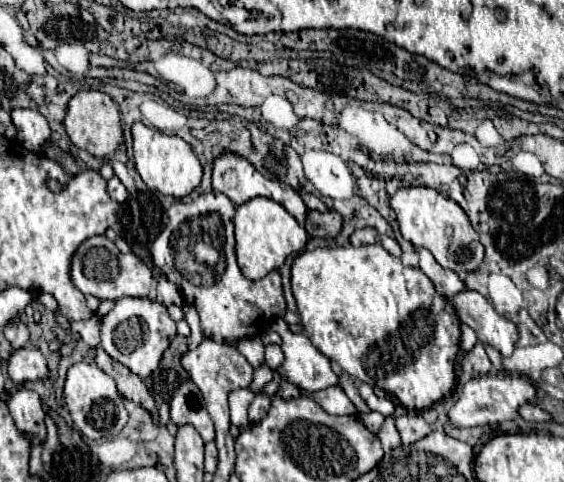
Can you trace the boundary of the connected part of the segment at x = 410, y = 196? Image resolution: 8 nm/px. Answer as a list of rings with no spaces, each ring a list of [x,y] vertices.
[[[403,187],[391,195],[391,209],[397,213],[403,239],[411,241],[415,249],[429,249],[441,267],[455,273],[477,271],[483,261],[483,245],[477,231],[471,227],[467,213],[455,201],[443,197],[431,187]]]

